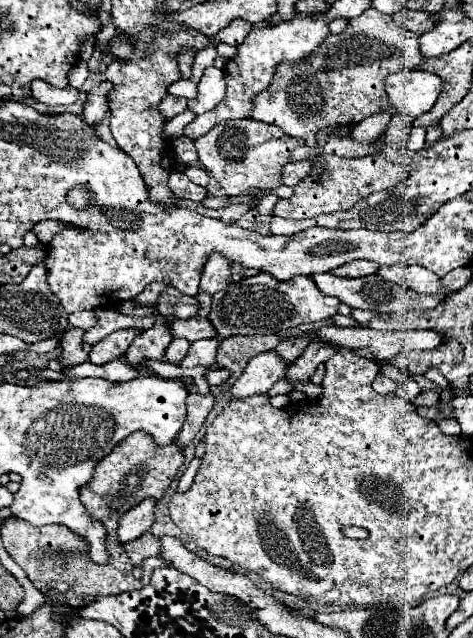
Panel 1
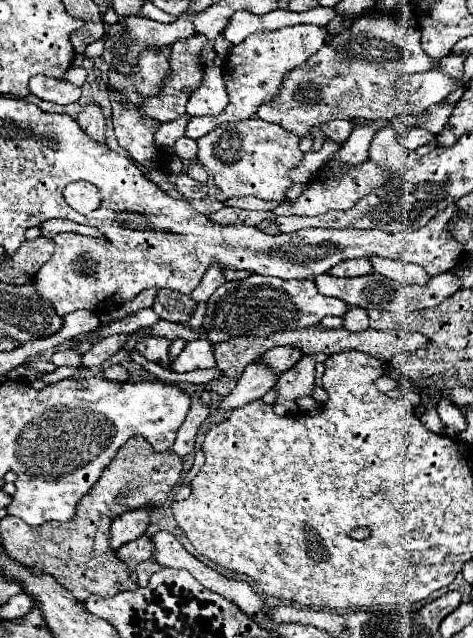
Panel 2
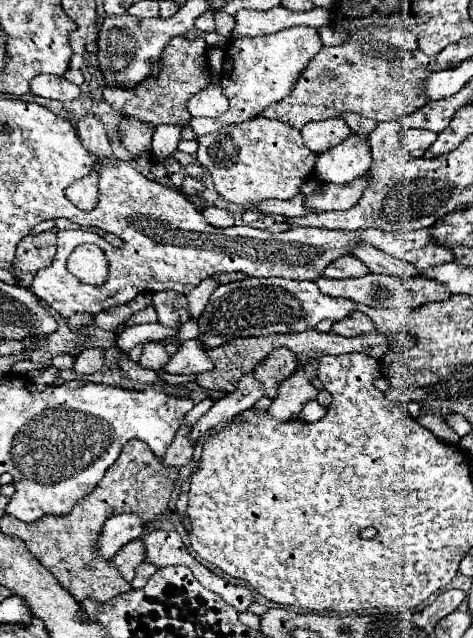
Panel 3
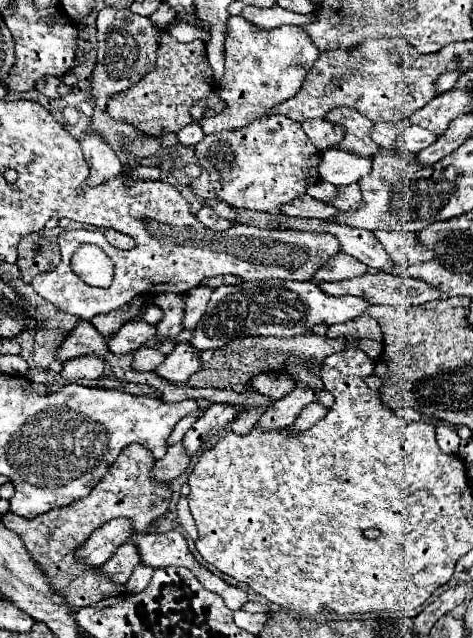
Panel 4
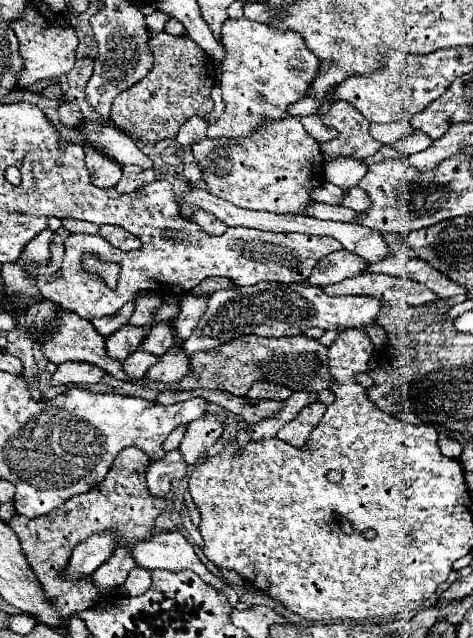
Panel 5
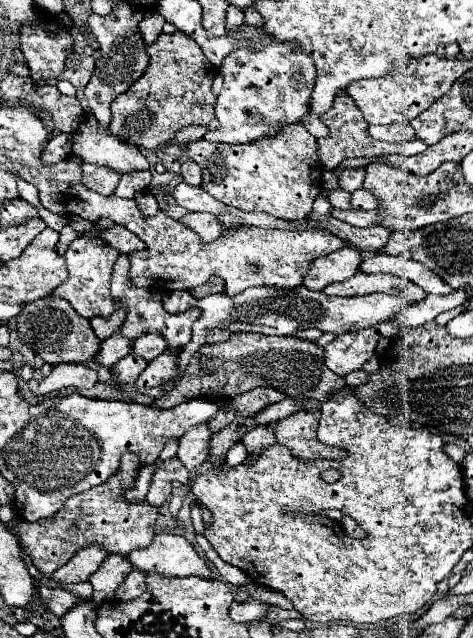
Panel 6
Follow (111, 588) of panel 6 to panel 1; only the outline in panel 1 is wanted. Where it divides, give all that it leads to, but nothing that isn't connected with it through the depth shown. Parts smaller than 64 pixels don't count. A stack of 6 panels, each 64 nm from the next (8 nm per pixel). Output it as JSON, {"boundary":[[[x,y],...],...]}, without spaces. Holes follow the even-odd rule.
{"boundary":[[[146,532],[140,538],[124,544],[124,548],[130,554],[130,560],[134,564],[134,574],[140,576],[142,574],[142,562],[148,556],[156,556],[160,552],[160,538],[156,538],[152,532]]]}

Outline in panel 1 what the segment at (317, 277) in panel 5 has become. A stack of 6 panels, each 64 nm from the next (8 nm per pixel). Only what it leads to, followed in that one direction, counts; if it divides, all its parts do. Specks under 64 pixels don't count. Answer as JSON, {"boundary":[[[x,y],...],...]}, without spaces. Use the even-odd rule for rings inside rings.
{"boundary":[[[356,260],[356,262],[350,262],[350,264],[336,268],[332,274],[342,276],[342,278],[362,278],[362,276],[376,274],[376,272],[378,272],[378,264],[372,264],[368,260]]]}

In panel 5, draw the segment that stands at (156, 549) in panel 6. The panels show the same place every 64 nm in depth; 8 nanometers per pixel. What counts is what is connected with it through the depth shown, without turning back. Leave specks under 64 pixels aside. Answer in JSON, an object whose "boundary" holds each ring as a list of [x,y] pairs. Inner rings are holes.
{"boundary":[[[178,532],[156,534],[150,540],[136,542],[132,546],[132,556],[136,558],[138,566],[148,568],[148,570],[156,570],[156,568],[164,568],[164,570],[170,570],[170,572],[194,570],[208,586],[212,586],[216,590],[222,590],[228,596],[228,604],[232,608],[236,608],[236,604],[240,600],[238,592],[230,584],[226,584],[224,580],[214,576],[200,562],[200,558],[194,554],[194,548],[190,546],[190,542]]]}

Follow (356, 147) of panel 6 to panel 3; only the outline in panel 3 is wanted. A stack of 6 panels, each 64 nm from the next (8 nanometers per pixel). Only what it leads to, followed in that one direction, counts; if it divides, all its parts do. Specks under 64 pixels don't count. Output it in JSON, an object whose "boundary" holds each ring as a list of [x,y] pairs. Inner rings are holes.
{"boundary":[[[346,112],[346,114],[342,114],[340,118],[350,126],[350,130],[352,130],[354,134],[362,134],[364,138],[368,138],[368,134],[376,128],[376,122],[374,122],[374,120],[368,120],[368,118],[364,118],[364,116],[356,116],[356,114],[352,114],[352,112]]]}

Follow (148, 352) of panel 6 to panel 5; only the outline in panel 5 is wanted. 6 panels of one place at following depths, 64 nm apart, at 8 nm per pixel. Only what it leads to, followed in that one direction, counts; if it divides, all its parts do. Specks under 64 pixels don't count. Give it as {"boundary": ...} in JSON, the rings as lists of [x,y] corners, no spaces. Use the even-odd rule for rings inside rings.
{"boundary":[[[162,321],[150,328],[146,340],[142,342],[142,350],[152,352],[156,356],[162,356],[174,346],[174,337],[175,334],[169,321]]]}

